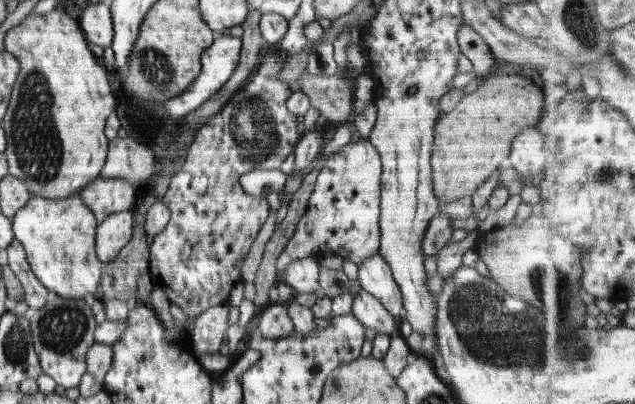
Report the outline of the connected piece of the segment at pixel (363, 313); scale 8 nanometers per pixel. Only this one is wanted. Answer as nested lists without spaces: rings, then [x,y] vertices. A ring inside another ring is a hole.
[[[360,289],[358,295],[353,298],[352,311],[362,325],[374,328],[377,334],[397,336],[398,322],[378,298],[368,293],[366,289]]]

